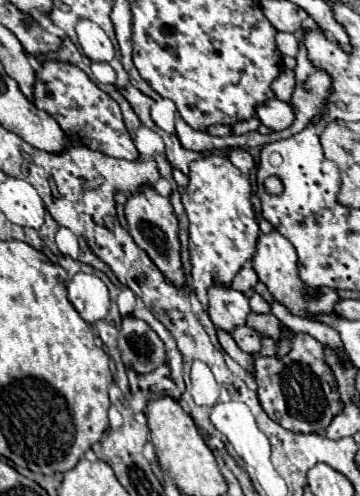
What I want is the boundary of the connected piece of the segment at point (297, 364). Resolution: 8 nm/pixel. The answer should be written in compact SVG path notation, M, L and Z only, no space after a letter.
M250 313L248 325L262 337L270 337L274 343L280 343L282 337L288 337L290 341L290 353L284 357L260 357L258 353L252 353L254 381L258 385L258 399L264 411L270 415L270 419L280 423L288 431L322 433L330 425L330 421L342 411L336 377L330 365L324 361L322 343L318 343L308 333L284 333L284 325L272 313Z

